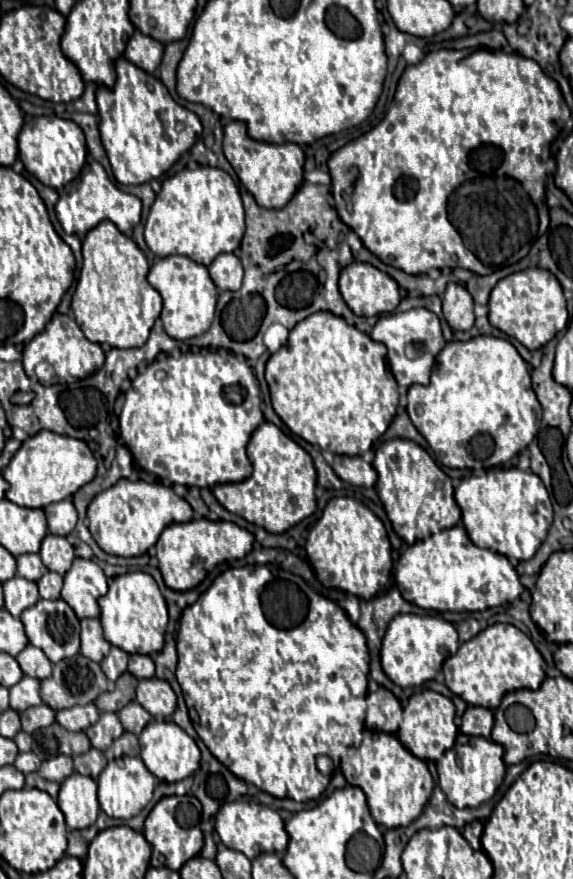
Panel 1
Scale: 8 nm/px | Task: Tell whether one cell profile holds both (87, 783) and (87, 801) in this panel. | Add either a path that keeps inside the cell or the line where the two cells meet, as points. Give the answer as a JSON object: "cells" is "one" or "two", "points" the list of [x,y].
{"cells":"one","points":[[88,792]]}

